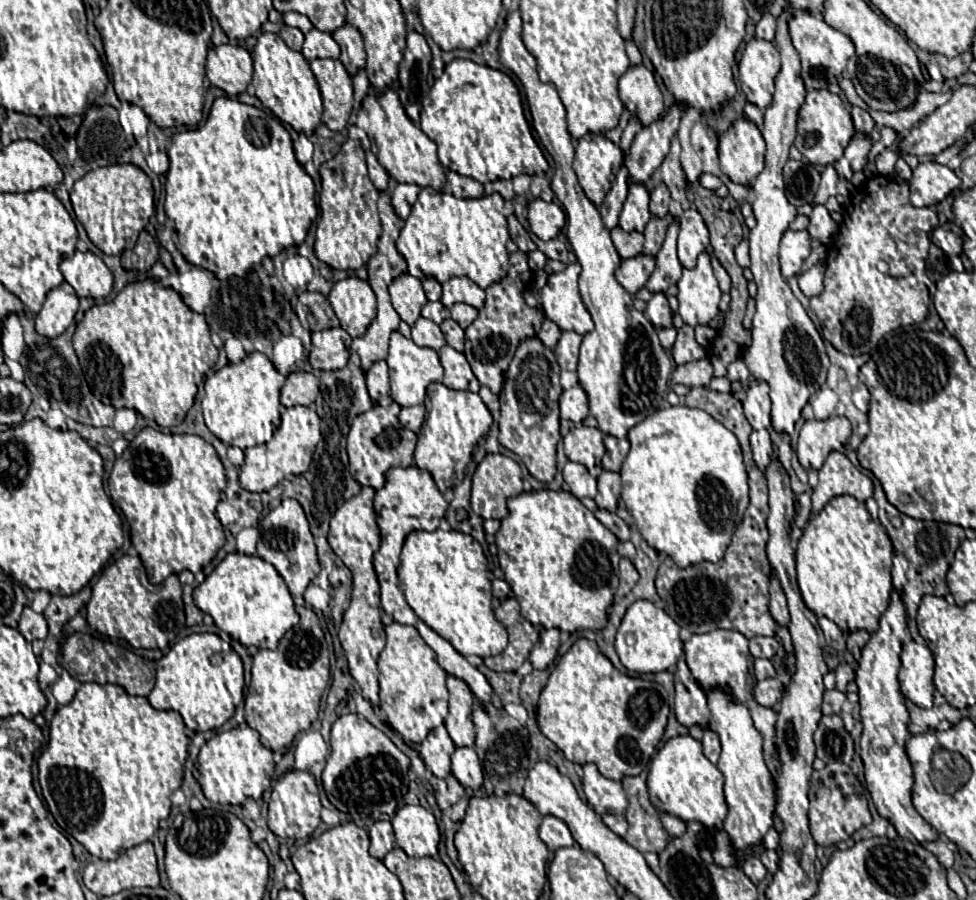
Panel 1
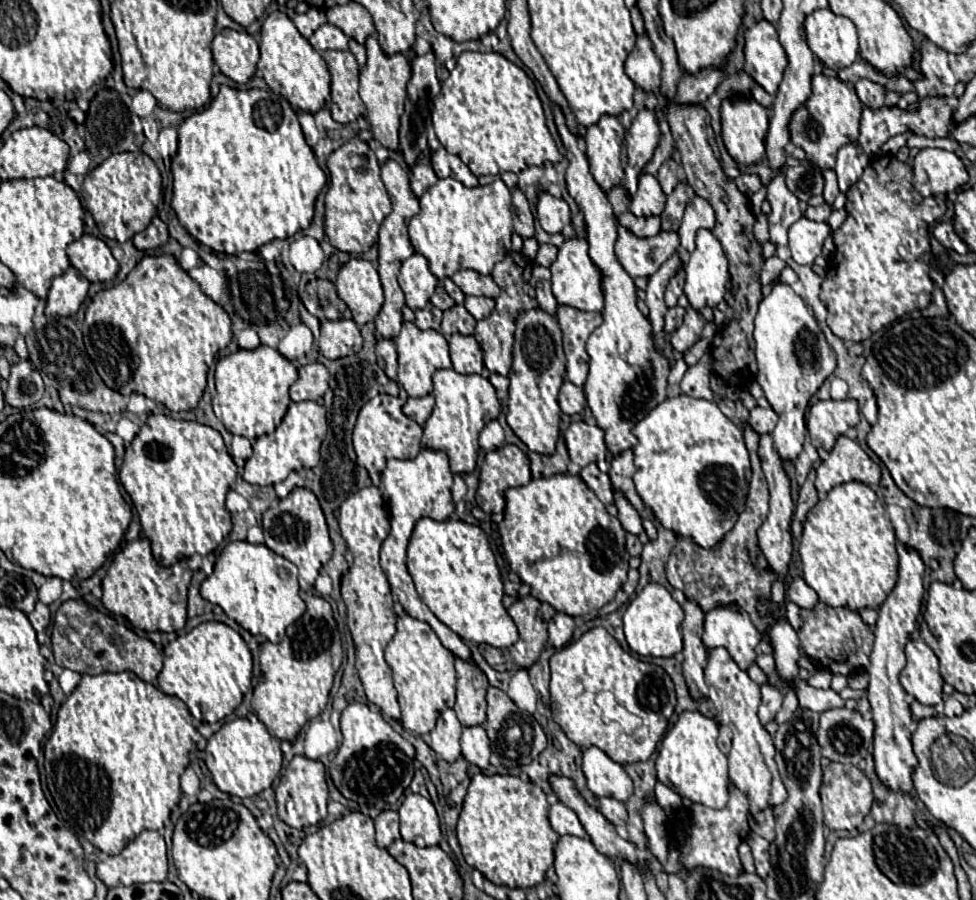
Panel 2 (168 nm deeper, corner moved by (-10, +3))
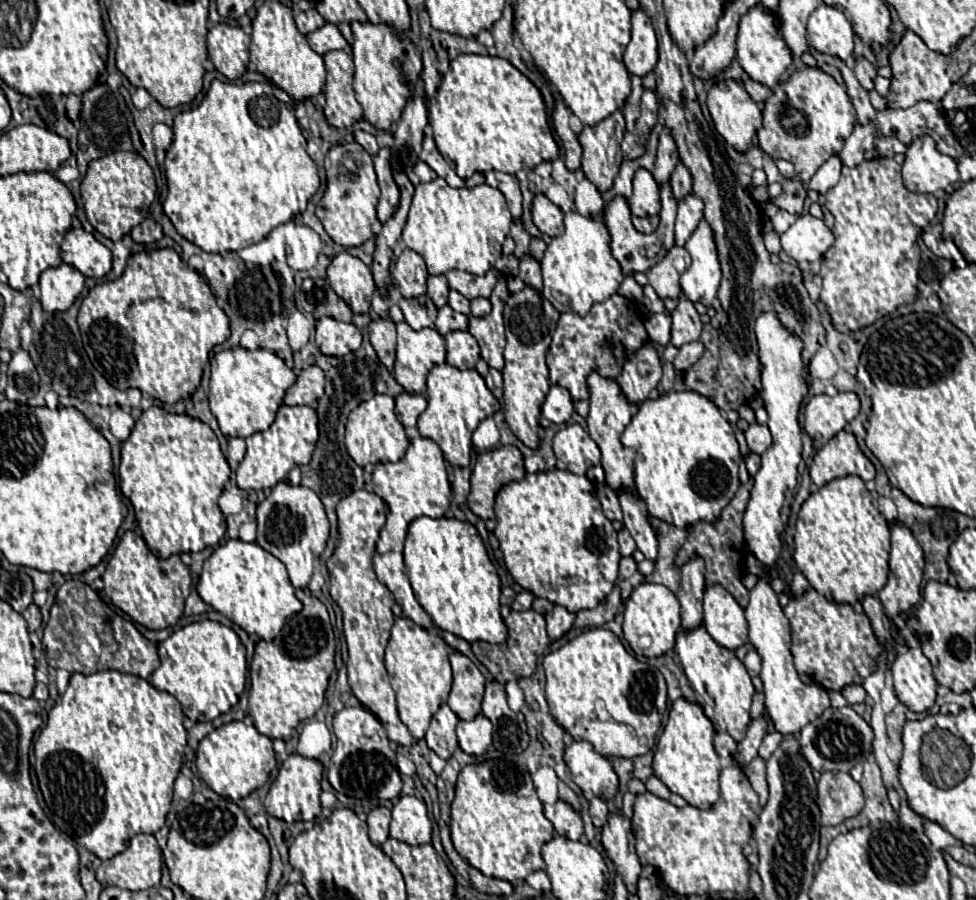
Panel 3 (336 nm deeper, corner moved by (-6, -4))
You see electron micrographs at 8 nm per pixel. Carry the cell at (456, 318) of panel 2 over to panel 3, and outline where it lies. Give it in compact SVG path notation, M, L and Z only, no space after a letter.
M448 304L438 310L436 318L436 330L440 334L448 334L452 330L468 330L468 316L454 312Z

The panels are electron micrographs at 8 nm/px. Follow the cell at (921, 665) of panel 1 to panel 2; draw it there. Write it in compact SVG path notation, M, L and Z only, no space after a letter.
M910 639L906 645L906 659L908 663L900 673L902 687L922 705L940 705L944 681L934 651L924 643L924 639Z

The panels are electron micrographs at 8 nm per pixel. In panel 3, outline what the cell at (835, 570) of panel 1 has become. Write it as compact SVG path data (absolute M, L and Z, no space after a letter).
M858 476L836 478L810 494L798 514L794 544L794 560L800 572L826 598L854 604L866 594L876 596L886 584L890 552L888 522L878 512L876 498Z

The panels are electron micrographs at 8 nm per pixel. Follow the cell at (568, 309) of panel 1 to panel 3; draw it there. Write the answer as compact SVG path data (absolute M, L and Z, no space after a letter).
M574 210L566 212L564 220L566 220L566 232L550 240L544 258L540 260L542 278L544 278L542 294L560 312L562 312L562 304L554 300L552 290L566 294L572 302L572 310L580 316L586 316L594 302L604 302L618 290L618 286L624 280L624 272L620 262L610 252L610 234L604 220L588 218Z

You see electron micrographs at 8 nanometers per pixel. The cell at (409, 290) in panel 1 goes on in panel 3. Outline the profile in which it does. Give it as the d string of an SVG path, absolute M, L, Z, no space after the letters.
M408 248L400 250L390 270L392 270L392 278L396 280L396 286L402 292L402 296L414 298L426 292L428 272L426 272L424 258L418 252L408 250Z

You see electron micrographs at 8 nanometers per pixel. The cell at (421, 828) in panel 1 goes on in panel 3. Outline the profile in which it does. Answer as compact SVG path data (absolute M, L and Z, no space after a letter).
M400 796L392 806L390 836L410 846L430 842L430 818L424 800L416 796Z

